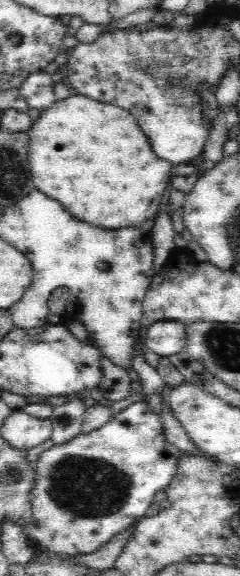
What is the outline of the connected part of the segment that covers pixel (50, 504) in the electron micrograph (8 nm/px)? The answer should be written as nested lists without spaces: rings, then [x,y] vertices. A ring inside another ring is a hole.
[[[143,354],[132,359],[132,368],[139,375],[141,393],[145,394],[146,400],[131,403],[129,407],[113,415],[103,427],[95,431],[81,432],[65,443],[54,444],[50,449],[40,453],[33,463],[35,487],[29,491],[33,523],[19,525],[33,547],[68,556],[96,552],[100,547],[113,541],[115,537],[119,537],[119,533],[133,527],[134,523],[147,513],[155,492],[164,489],[165,485],[173,479],[175,463],[181,451],[167,443],[159,410],[154,411],[147,402],[151,395],[161,393],[164,388],[163,378],[156,368],[145,362]]]

